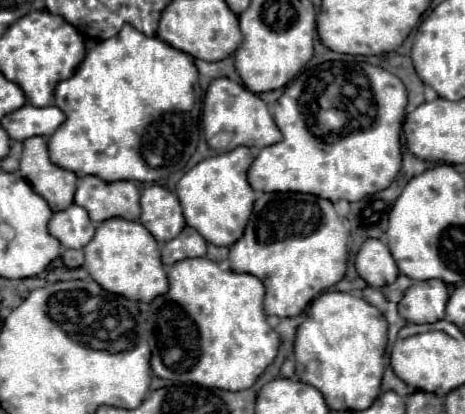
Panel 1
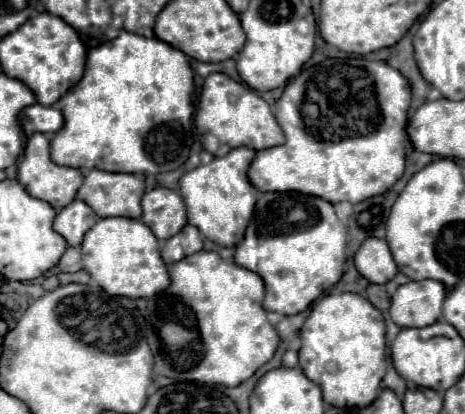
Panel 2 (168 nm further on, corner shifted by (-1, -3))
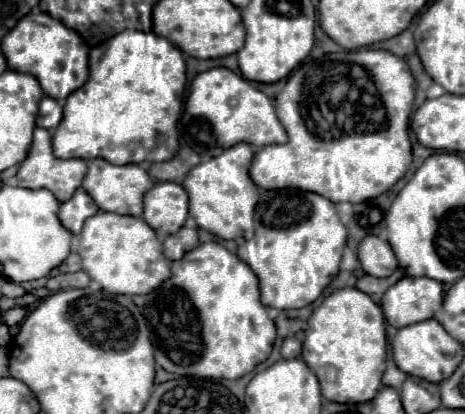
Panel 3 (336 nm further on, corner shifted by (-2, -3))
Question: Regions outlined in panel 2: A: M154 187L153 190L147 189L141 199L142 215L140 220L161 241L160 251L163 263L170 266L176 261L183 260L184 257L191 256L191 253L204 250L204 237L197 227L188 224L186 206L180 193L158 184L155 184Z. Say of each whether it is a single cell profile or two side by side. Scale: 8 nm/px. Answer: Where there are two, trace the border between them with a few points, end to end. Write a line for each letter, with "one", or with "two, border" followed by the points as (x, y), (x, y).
A: two, border (187, 222), (176, 233), (161, 242)

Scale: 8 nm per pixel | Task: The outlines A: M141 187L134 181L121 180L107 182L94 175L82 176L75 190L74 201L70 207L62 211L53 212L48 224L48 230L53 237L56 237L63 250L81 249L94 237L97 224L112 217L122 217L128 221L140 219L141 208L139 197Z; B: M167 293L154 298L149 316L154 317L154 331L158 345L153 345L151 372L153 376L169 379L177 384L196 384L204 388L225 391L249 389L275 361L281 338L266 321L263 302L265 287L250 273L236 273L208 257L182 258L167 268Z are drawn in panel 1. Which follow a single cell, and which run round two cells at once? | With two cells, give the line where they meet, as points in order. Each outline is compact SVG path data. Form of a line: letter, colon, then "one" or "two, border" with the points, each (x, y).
A: two, border (73, 203), (79, 204), (97, 223)
B: one

